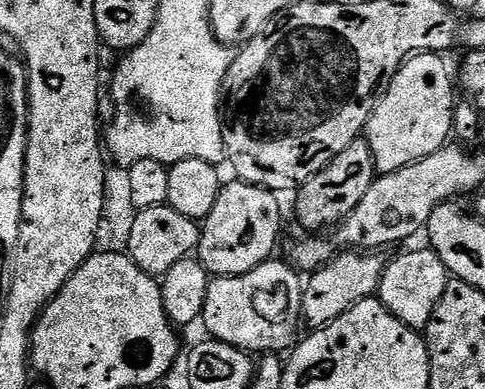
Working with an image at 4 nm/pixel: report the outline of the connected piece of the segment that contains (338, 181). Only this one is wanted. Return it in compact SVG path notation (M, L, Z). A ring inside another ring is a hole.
M360 137L345 149L325 169L321 169L310 179L308 183L298 188L295 199L295 215L299 218L299 223L307 233L323 233L328 229L334 228L361 205L361 197L369 193L369 189L374 185L377 178L373 153L369 149L366 138Z

